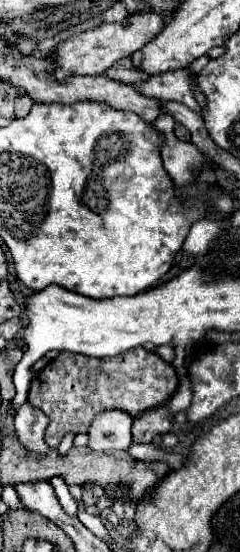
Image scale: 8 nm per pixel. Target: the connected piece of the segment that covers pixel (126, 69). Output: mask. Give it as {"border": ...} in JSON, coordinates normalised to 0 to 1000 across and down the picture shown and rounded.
{"border":[[[513,105],[496,112],[479,112],[446,130],[438,130],[446,141],[463,145],[496,145],[496,149],[521,149],[521,152],[588,152],[613,134],[596,130],[563,130],[554,116],[546,116],[546,105]]]}

